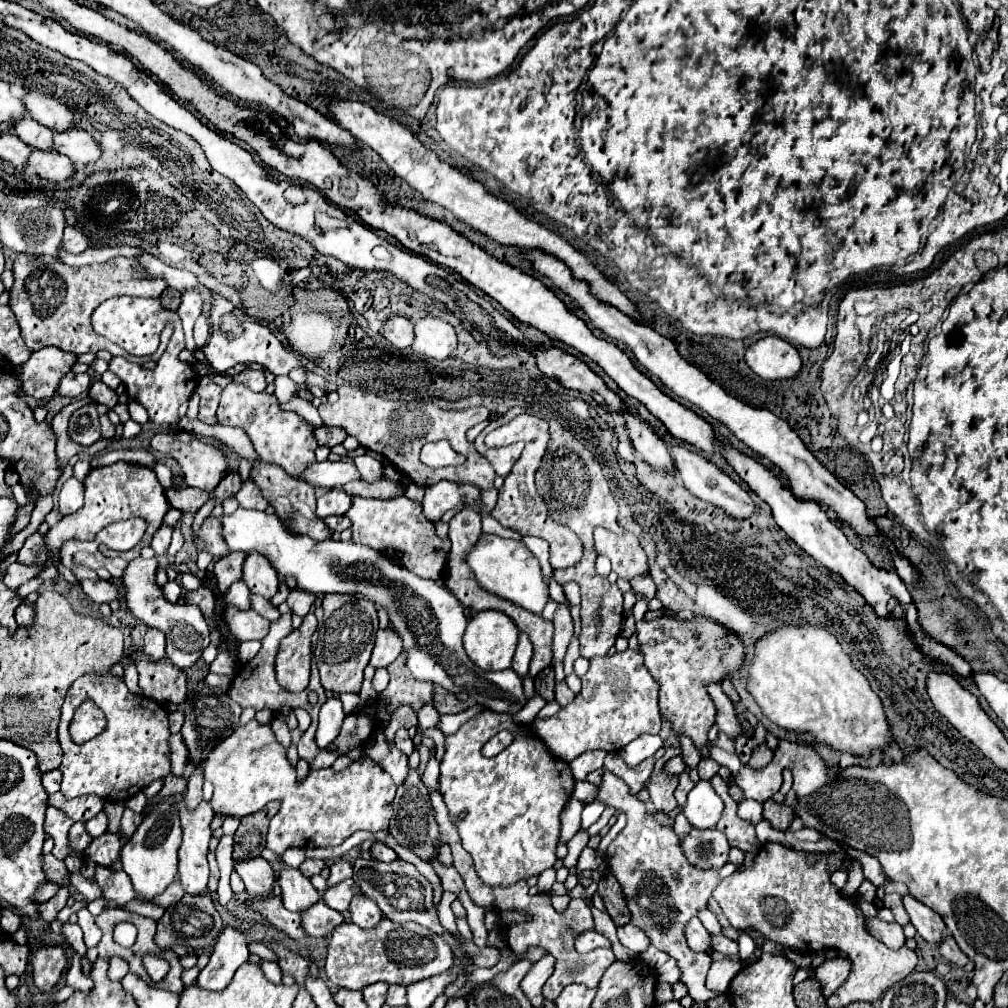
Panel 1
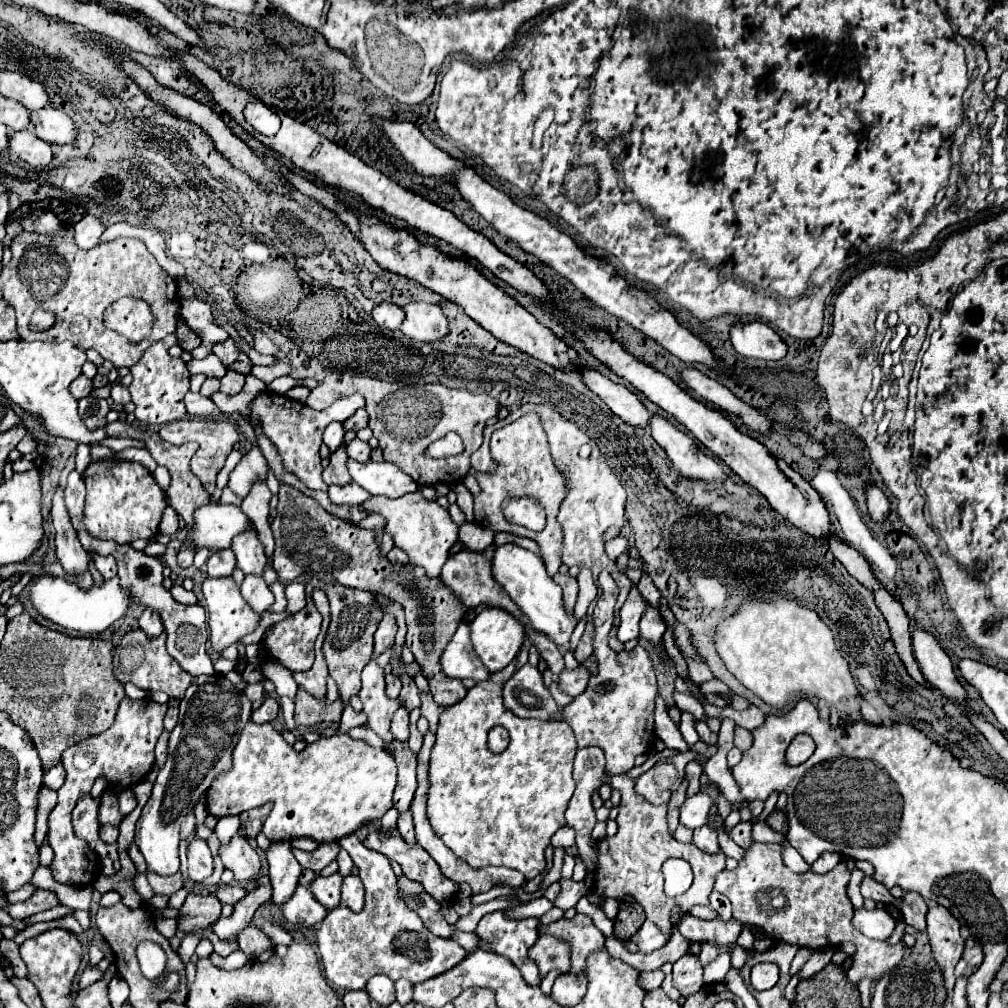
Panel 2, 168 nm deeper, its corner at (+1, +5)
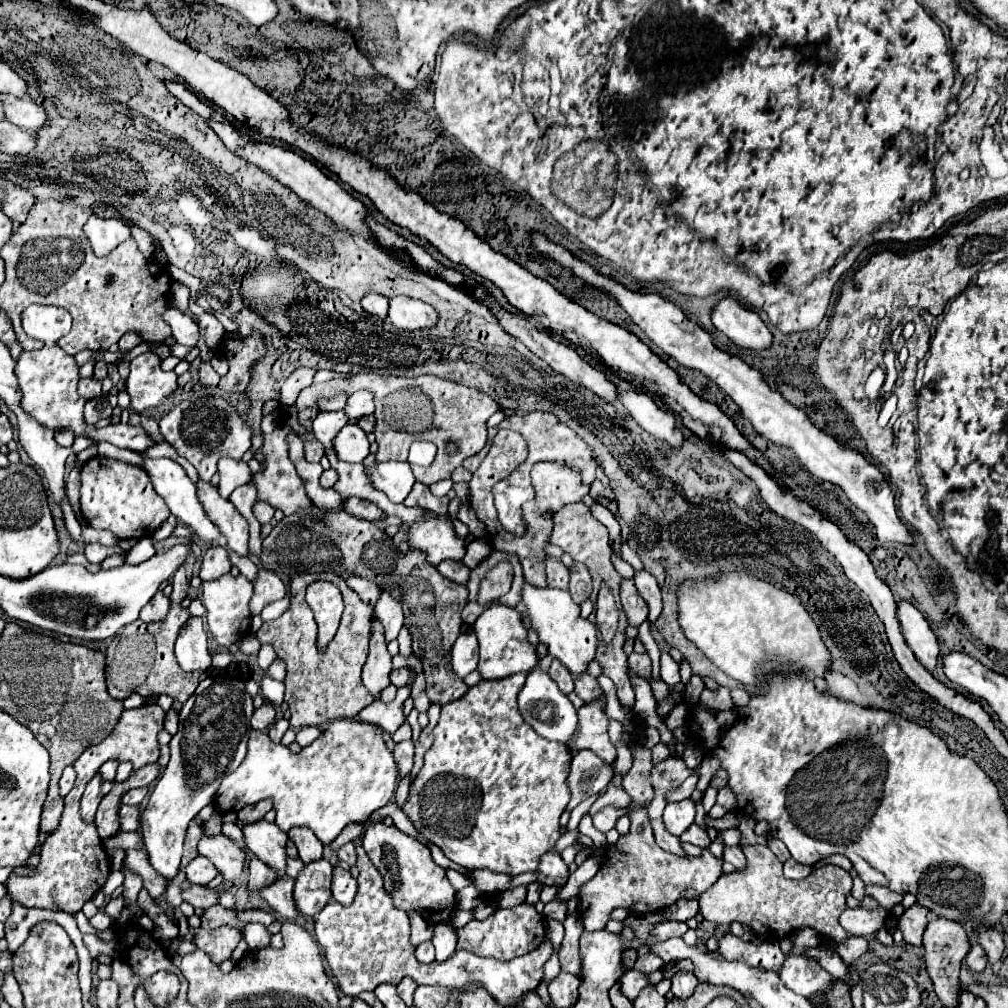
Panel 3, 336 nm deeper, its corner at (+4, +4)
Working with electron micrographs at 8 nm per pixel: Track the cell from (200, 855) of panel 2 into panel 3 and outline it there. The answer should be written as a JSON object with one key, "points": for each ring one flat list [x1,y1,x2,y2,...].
{"points":[[197,855,187,867,185,867,185,873,187,873,187,881,193,883,193,885,207,885,209,881,213,881,217,877,217,869,215,865,205,859,203,855]]}

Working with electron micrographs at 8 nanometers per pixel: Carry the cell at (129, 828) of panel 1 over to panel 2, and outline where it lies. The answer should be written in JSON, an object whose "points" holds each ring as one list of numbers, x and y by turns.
{"points":[[120,792,118,794,118,808,120,808,120,812,126,816,126,814,130,814,134,808,136,808,136,796,134,796,134,792]]}

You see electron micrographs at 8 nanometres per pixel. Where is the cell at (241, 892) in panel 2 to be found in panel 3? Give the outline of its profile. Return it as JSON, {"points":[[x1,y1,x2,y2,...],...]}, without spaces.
{"points":[[191,885,189,889,183,891,183,901,191,903,195,909,197,907,211,907,217,903,217,891,215,889,207,889,207,887,201,887,201,885]]}

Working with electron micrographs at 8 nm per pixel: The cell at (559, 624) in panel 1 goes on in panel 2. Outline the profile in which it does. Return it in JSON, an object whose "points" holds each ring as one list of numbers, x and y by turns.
{"points":[[560,572,554,576,554,580,564,590,564,594,562,594,564,610,568,610,568,614,572,614,574,612,574,604,576,604,576,596,578,596,578,582,574,578,570,578,568,574,560,574]]}

